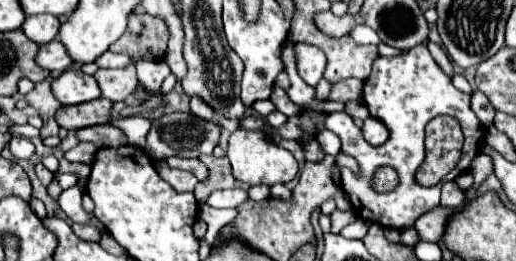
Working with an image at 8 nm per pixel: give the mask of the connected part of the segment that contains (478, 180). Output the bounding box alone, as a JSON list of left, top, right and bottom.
[467,153,493,199]

